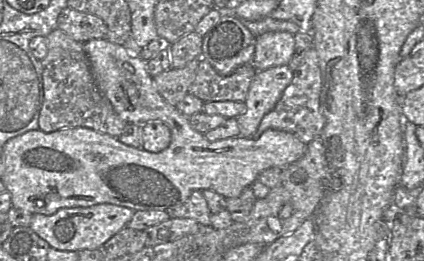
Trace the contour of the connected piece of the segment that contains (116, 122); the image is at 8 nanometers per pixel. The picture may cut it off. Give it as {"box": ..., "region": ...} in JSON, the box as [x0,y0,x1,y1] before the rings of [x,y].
{"box":[38,28,128,138],"region":[[[57,28],[47,36],[48,52],[42,64],[43,104],[38,129],[49,133],[65,128],[85,127],[118,138],[128,122],[113,109],[97,87],[84,43]]]}

